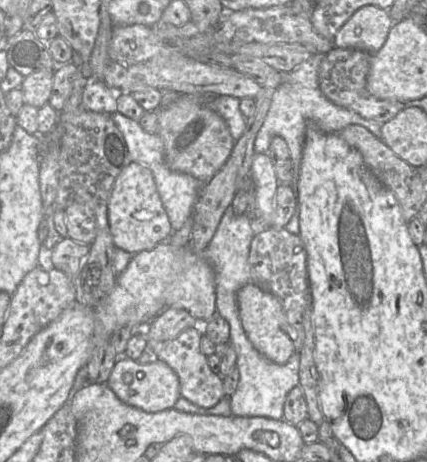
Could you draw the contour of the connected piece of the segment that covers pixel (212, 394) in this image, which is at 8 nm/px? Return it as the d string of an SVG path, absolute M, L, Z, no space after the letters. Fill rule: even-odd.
M197 320L195 327L185 329L176 338L158 343L153 352L157 359L166 362L178 375L181 396L202 408L211 408L226 395L223 379L209 367L207 357L201 351L201 337L205 334L205 321Z

